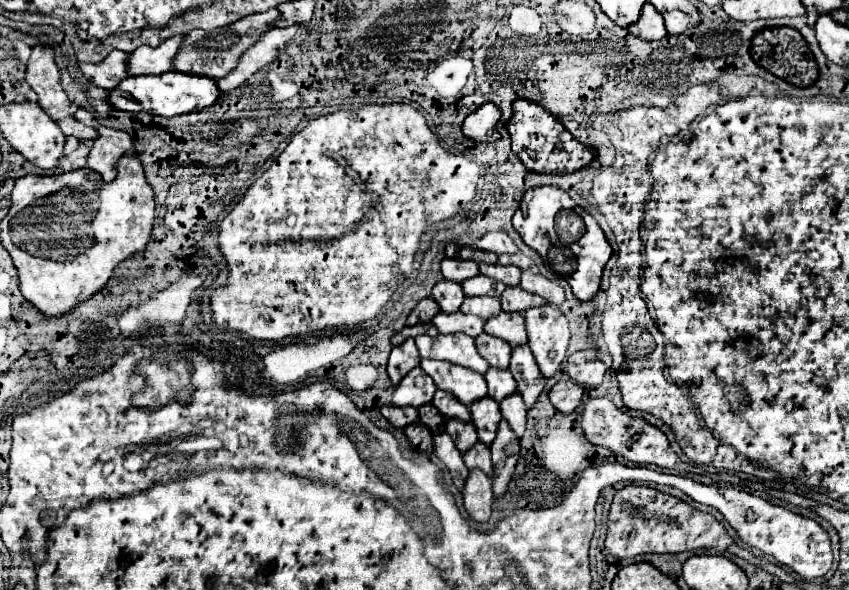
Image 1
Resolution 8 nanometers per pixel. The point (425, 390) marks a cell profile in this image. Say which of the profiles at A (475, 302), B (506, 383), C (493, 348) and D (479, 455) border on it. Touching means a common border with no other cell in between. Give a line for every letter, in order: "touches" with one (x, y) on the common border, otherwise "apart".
A: apart
B: apart
C: apart
D: apart

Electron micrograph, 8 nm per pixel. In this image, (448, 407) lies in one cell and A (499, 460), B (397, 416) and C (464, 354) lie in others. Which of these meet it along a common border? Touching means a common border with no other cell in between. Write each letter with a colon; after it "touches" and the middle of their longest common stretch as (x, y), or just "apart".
A: apart
B: apart
C: apart

